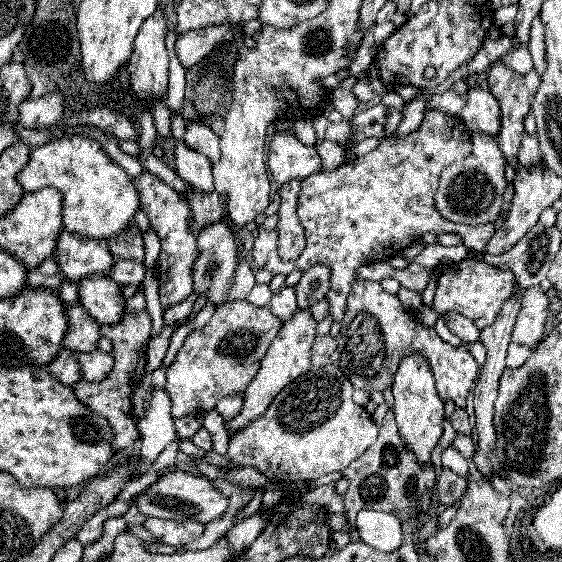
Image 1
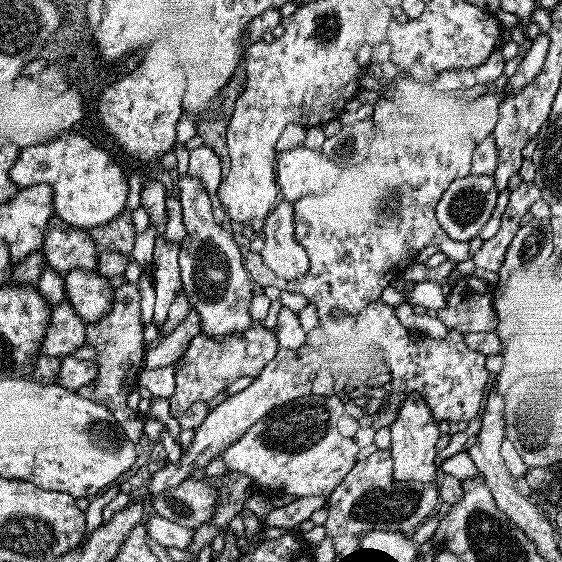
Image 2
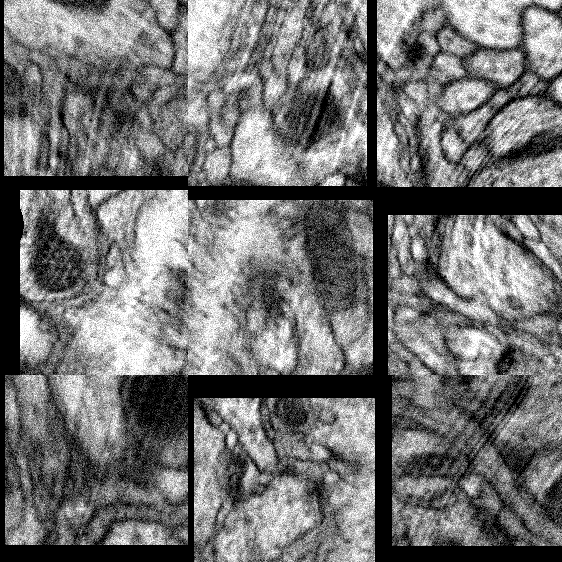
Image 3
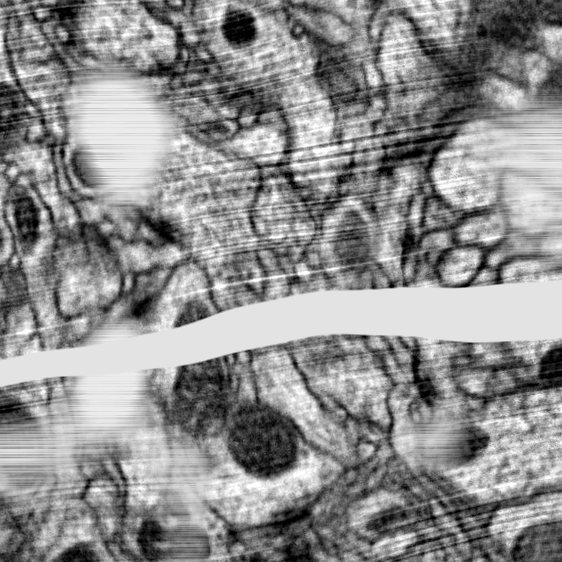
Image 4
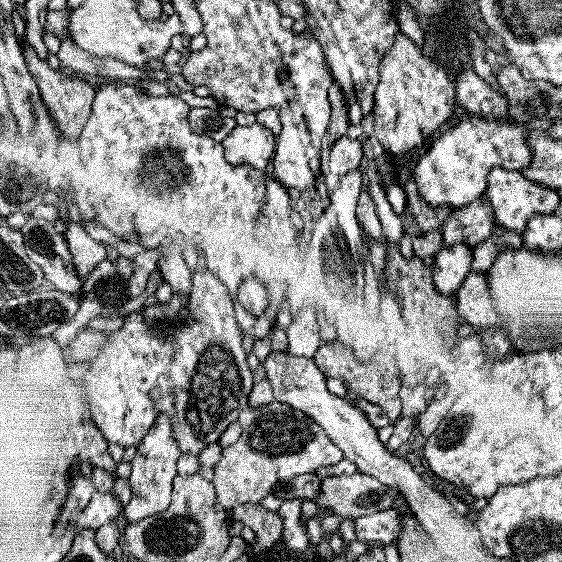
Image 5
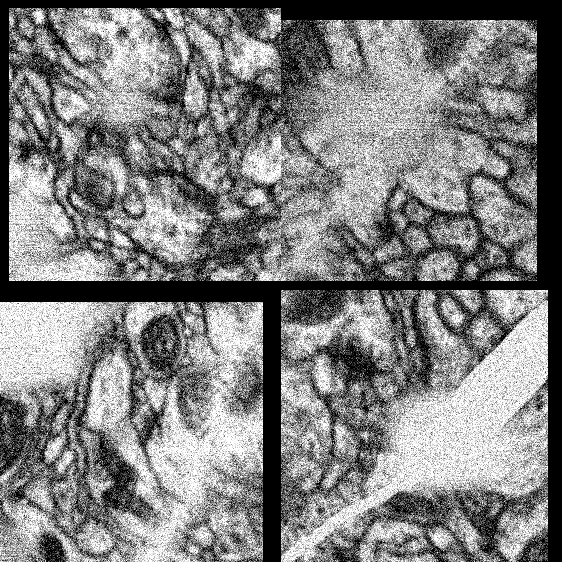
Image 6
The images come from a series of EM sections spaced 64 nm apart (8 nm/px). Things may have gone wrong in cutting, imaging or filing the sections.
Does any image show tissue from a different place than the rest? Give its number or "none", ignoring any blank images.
none

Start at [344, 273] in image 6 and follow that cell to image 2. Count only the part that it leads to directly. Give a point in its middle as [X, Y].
[204, 371]

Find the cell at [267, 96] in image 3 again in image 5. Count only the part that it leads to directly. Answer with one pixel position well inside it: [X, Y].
[304, 338]

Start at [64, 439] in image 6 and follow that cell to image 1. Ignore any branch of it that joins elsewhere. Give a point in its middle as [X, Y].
[464, 445]

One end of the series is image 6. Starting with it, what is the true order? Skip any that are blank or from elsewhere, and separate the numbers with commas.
6, 3, 1, 4, 2, 5

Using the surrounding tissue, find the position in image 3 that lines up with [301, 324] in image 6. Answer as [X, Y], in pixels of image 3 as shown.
[314, 151]

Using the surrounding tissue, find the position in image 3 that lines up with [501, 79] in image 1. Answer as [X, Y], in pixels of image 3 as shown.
[439, 322]

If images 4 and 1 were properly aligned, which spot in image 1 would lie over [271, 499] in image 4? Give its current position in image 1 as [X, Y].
[302, 457]

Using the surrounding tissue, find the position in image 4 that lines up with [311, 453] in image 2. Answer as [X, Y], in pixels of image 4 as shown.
[250, 479]

